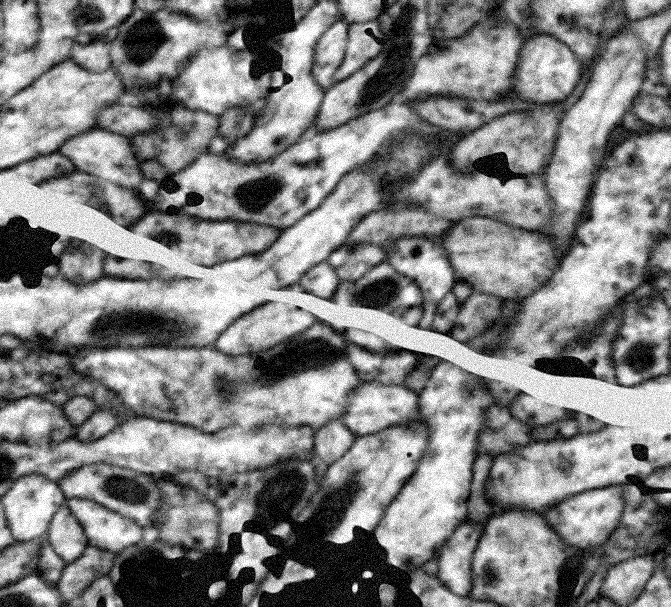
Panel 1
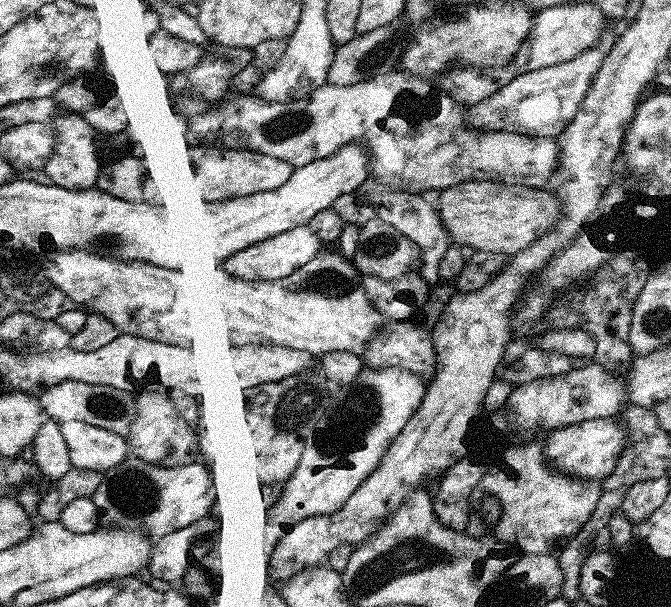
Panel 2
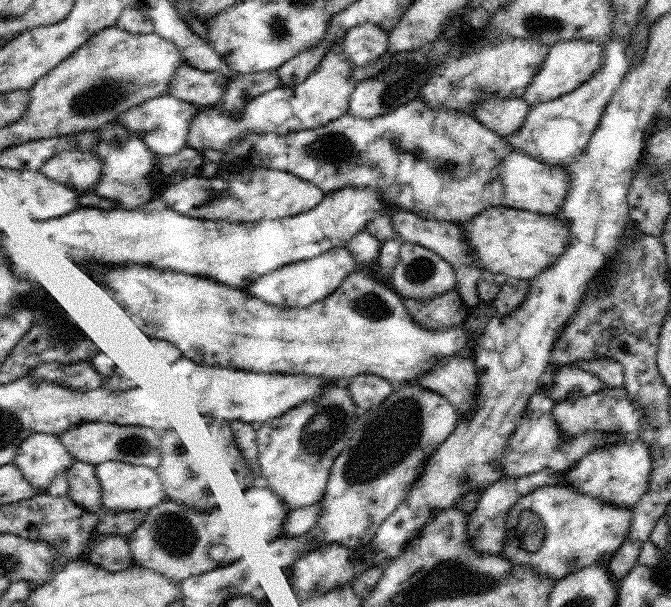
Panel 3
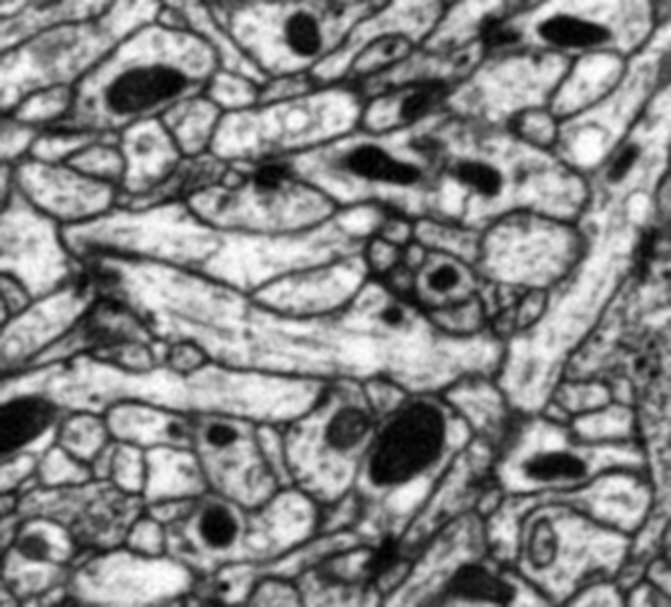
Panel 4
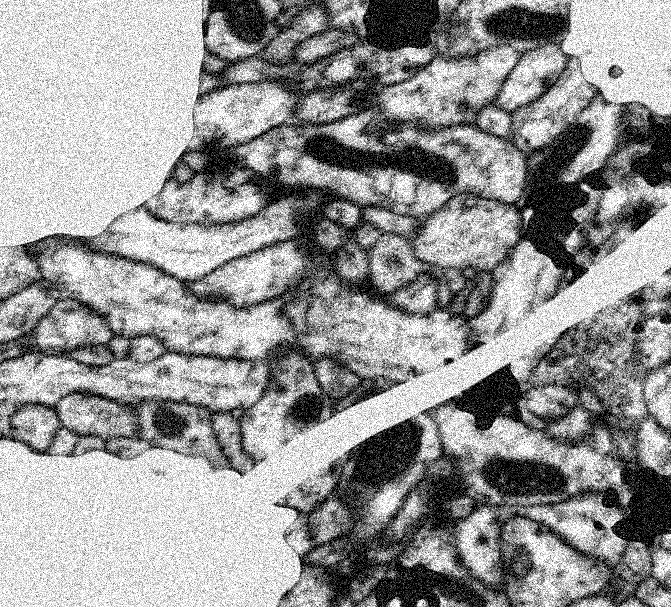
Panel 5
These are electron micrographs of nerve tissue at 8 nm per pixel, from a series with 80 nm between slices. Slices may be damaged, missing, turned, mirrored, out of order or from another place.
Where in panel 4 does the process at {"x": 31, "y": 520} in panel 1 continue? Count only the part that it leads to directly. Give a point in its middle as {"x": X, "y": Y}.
{"x": 83, "y": 437}

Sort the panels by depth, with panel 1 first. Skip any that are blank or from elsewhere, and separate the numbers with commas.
1, 2, 3, 4, 5

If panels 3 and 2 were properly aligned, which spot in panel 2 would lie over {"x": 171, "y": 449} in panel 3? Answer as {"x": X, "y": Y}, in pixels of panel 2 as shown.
{"x": 135, "y": 411}

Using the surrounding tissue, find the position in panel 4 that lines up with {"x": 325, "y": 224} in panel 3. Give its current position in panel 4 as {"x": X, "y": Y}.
{"x": 343, "y": 233}

